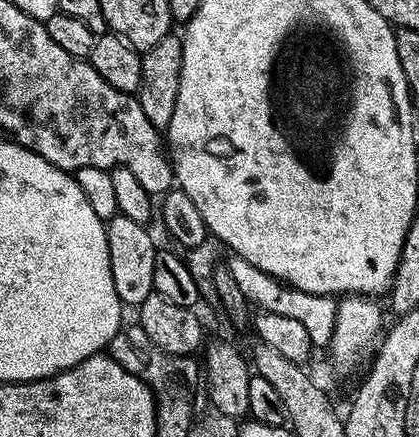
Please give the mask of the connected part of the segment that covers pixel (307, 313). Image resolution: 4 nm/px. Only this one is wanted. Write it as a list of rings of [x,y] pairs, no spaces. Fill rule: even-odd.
[[[233,255],[227,261],[231,276],[236,279],[238,286],[247,295],[250,306],[256,307],[263,313],[287,315],[287,319],[295,319],[307,327],[307,335],[311,335],[314,347],[328,347],[335,331],[335,315],[337,314],[338,298],[336,296],[315,295],[307,291],[299,291],[293,285],[287,285],[267,271],[255,267],[255,263],[247,263],[247,259]]]

